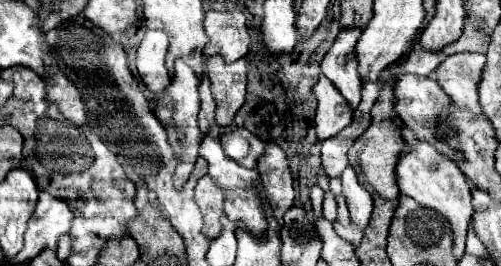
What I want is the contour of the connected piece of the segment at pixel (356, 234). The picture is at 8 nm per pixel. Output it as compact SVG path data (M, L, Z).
M336 221L334 223L334 229L336 229L336 233L342 237L342 239L348 239L354 247L358 247L360 245L360 239L362 239L362 229L358 229L354 223L350 223L348 227L344 227L344 225L340 225L340 221Z

